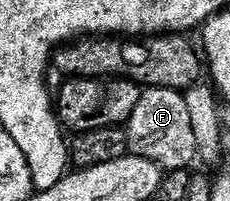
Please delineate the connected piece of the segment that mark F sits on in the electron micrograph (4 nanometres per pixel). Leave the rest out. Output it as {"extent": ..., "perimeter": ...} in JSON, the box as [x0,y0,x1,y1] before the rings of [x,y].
{"extent":[127,88,198,171],"perimeter":[[[145,88],[138,99],[138,107],[134,107],[134,115],[130,115],[127,123],[128,152],[142,159],[152,160],[164,171],[187,169],[192,160],[197,160],[198,150],[194,139],[194,123],[190,121],[190,111],[186,107],[184,93],[175,89]]]}

